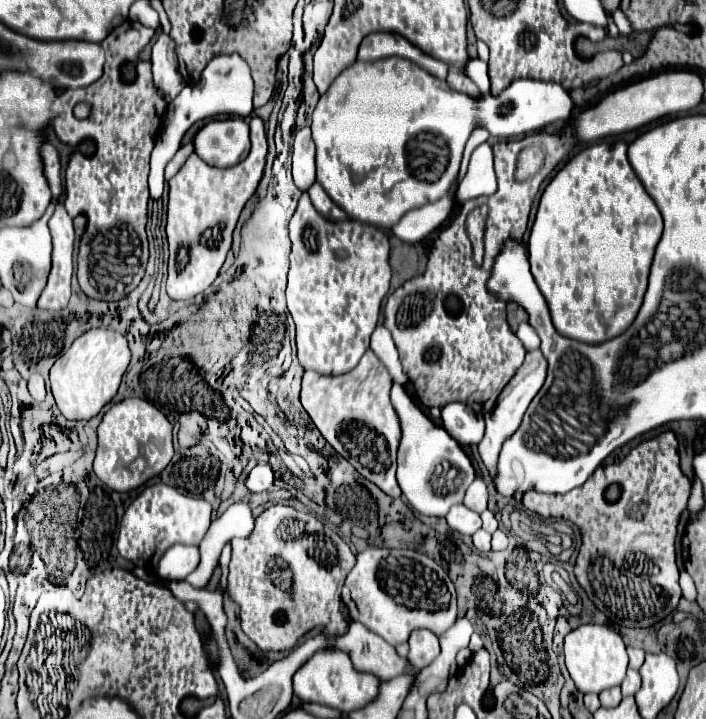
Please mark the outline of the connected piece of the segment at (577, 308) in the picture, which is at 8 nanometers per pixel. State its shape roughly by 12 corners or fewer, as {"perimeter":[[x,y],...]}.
{"perimeter":[[624,141],[544,189],[528,241],[556,331],[640,311],[662,215]]}

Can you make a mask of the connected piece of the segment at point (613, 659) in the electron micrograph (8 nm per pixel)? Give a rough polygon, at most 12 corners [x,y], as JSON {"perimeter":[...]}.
{"perimeter":[[607,624],[564,637],[568,673],[582,693],[620,685],[626,645]]}

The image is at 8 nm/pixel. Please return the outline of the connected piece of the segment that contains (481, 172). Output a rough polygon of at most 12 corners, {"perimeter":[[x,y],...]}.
{"perimeter":[[492,147],[474,149],[458,185],[460,203],[492,195],[497,178]]}

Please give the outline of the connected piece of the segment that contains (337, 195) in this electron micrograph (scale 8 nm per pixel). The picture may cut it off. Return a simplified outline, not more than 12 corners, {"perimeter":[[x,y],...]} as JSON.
{"perimeter":[[356,61],[311,116],[318,183],[390,229],[458,181],[476,127],[572,115],[560,83],[452,91]]}

